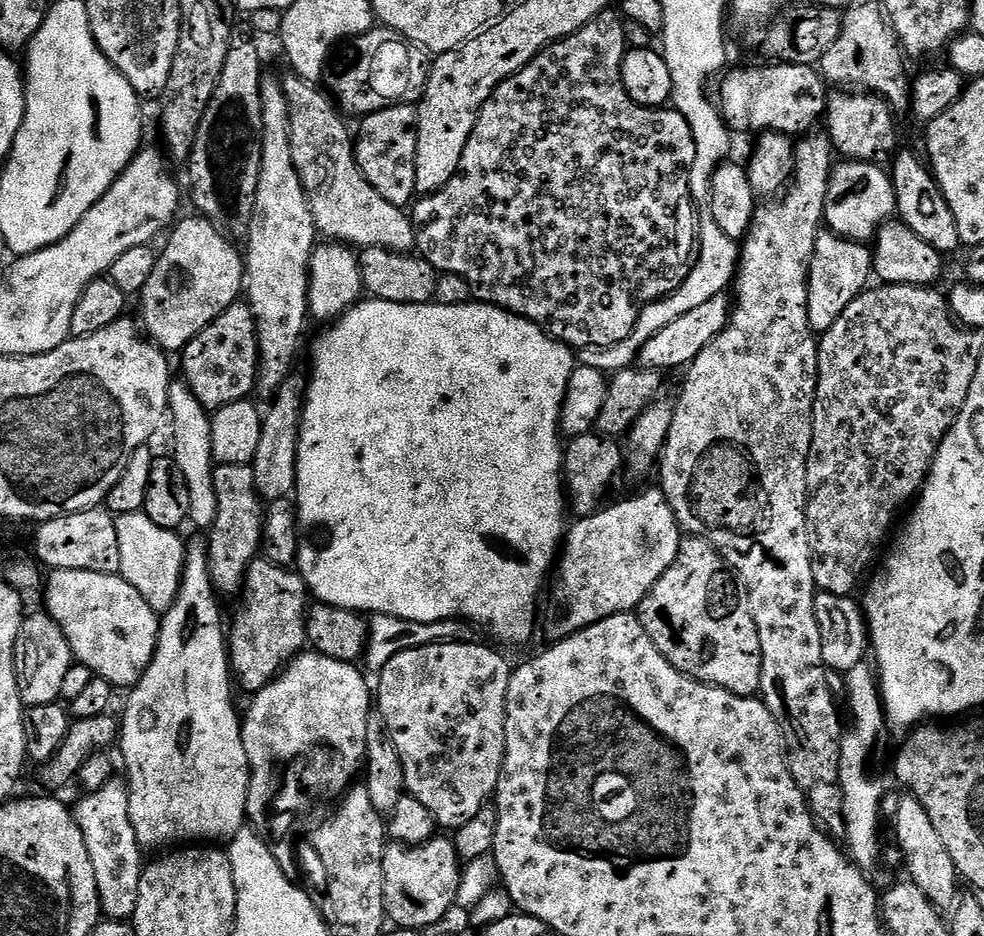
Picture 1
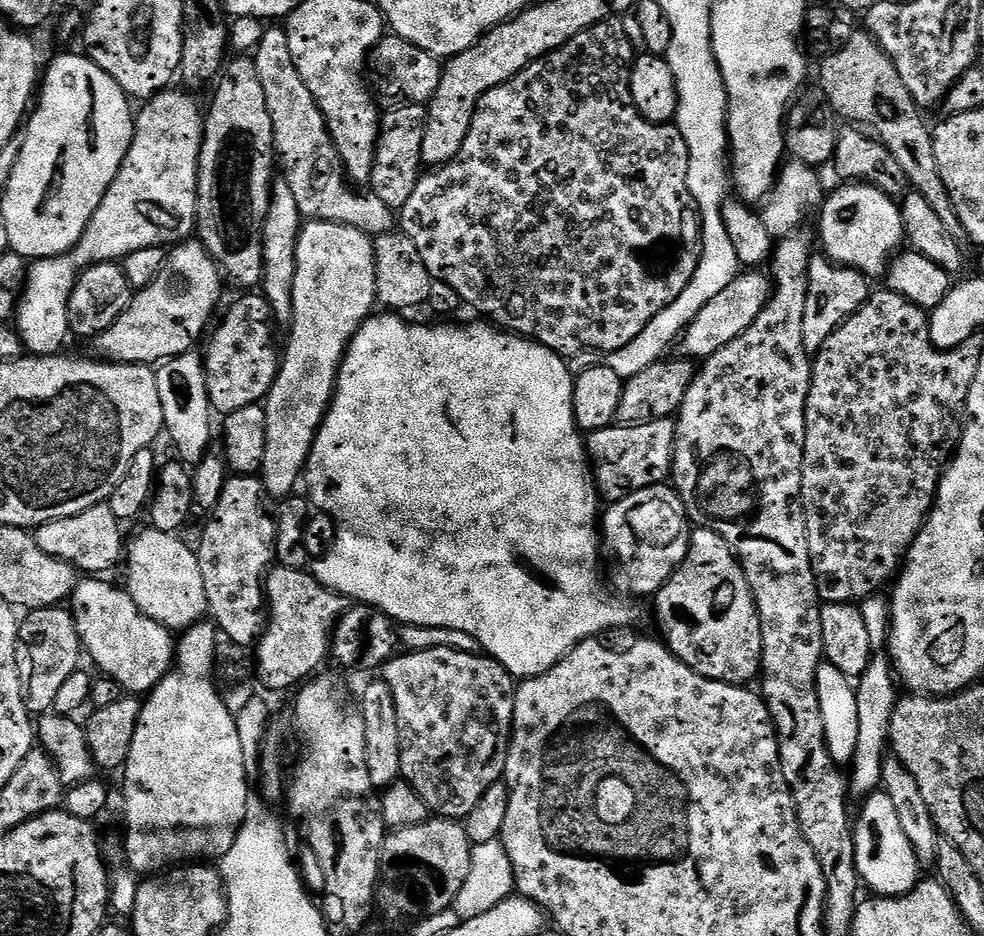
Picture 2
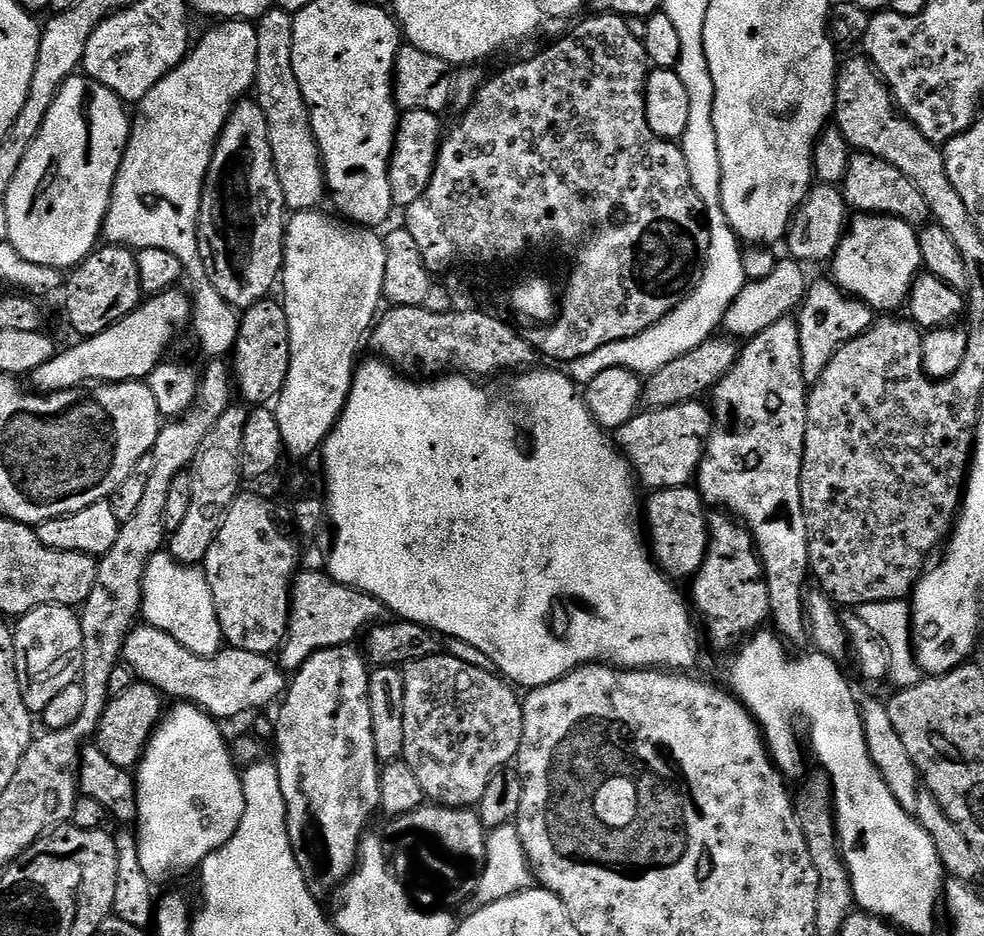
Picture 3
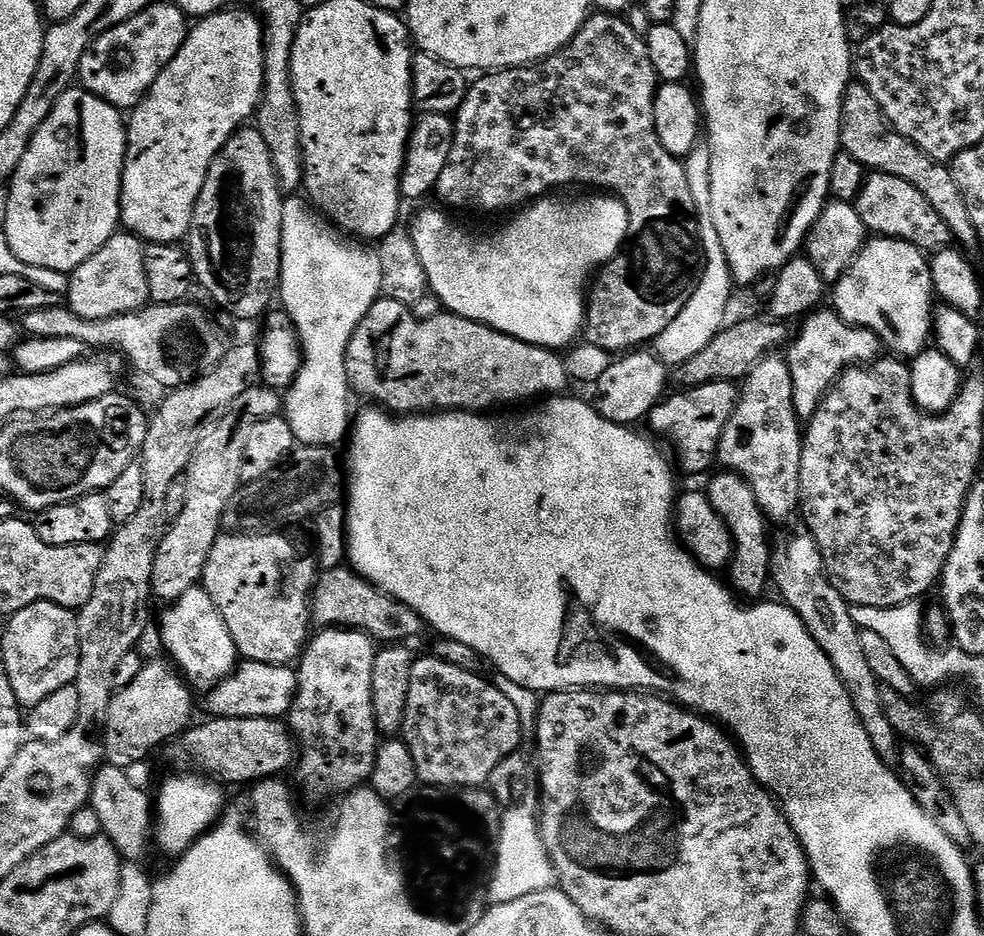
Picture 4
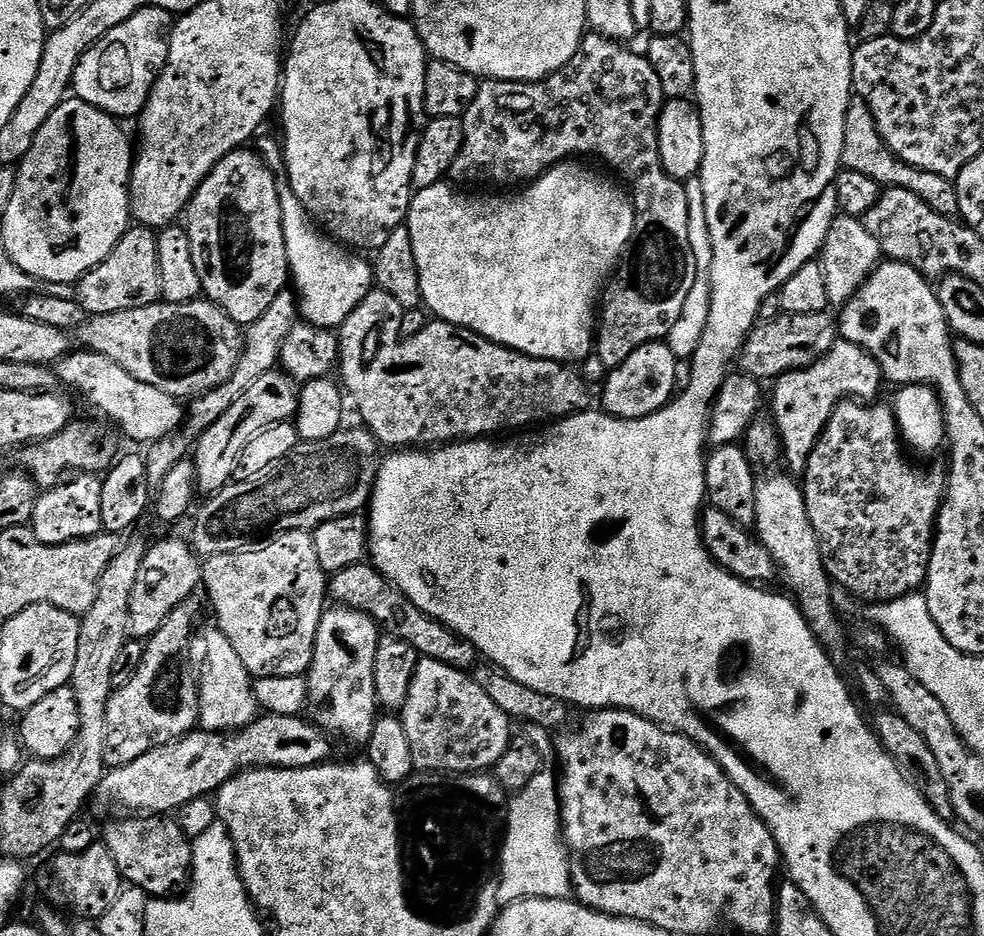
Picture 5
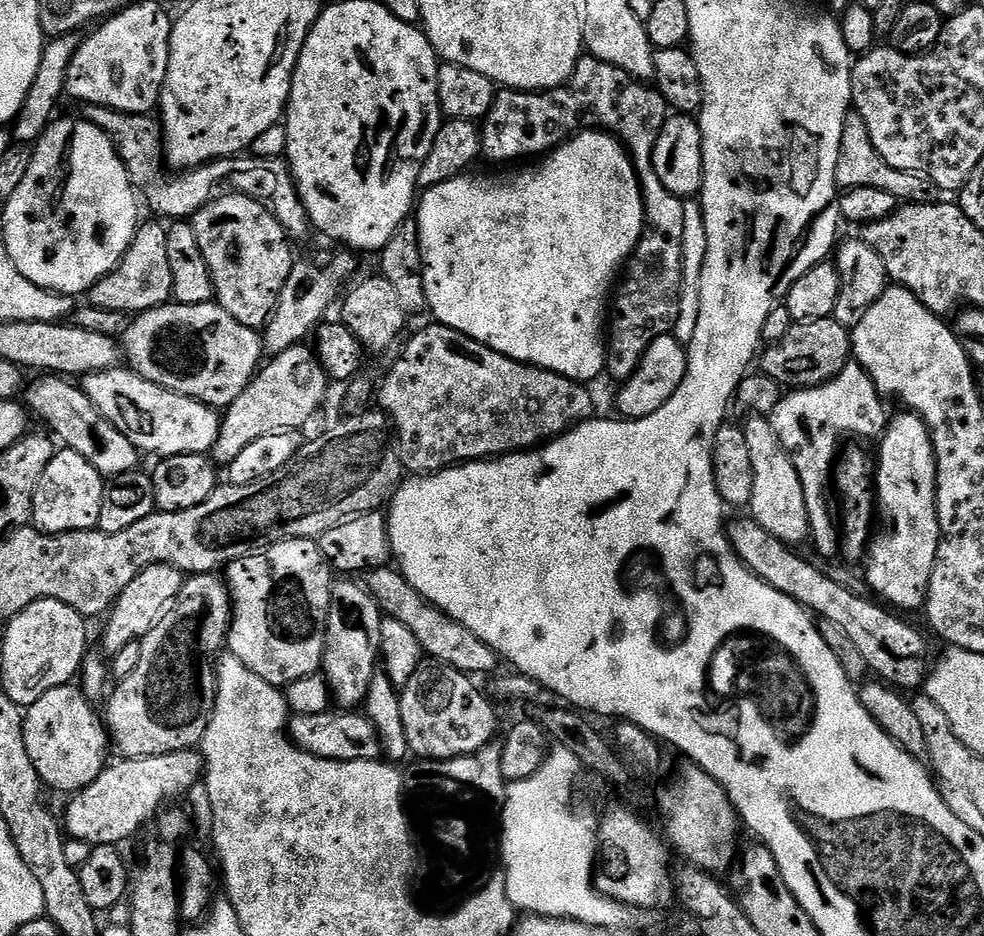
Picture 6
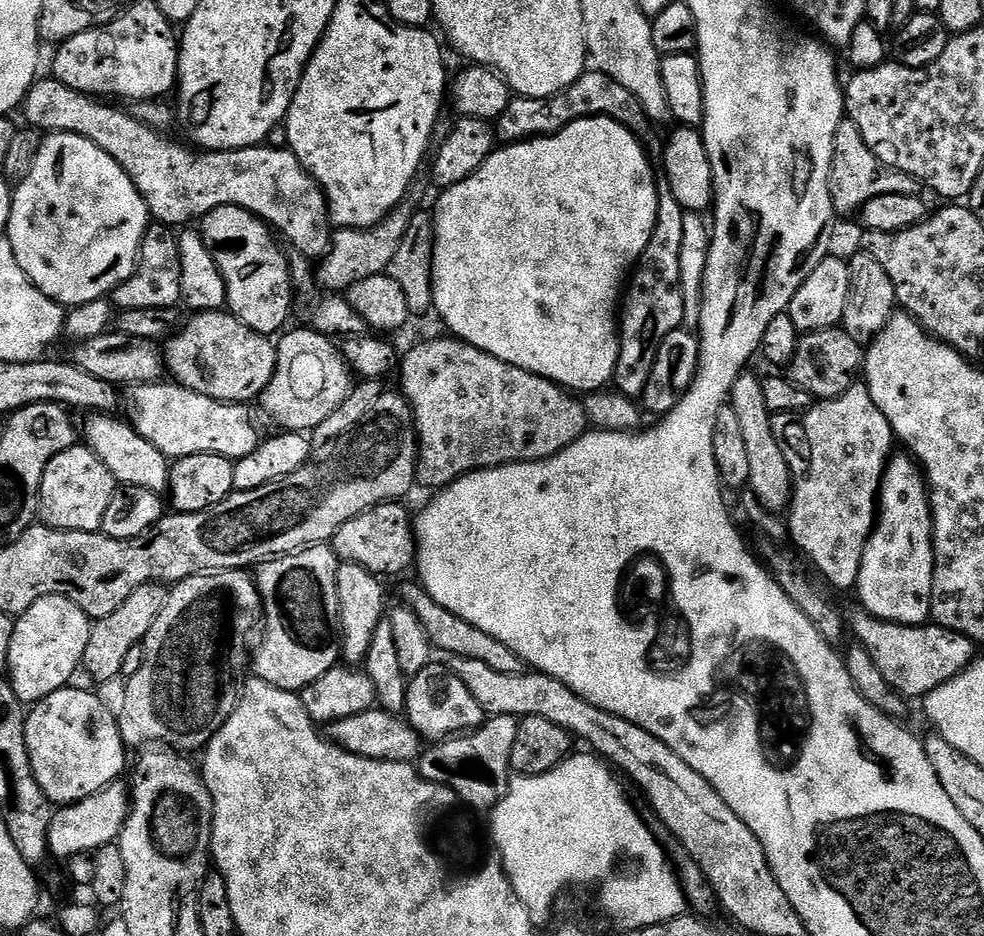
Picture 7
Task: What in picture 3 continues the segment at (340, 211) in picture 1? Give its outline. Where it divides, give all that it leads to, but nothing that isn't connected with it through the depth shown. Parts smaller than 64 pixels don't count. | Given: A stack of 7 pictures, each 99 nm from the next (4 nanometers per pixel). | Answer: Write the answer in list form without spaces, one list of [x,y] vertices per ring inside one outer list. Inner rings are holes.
[[[271,8],[260,19],[255,21],[258,34],[258,70],[254,85],[254,99],[262,106],[262,114],[266,114],[266,130],[270,134],[270,154],[274,158],[274,170],[278,174],[278,182],[282,186],[282,198],[285,209],[289,213],[316,210],[326,200],[324,183],[324,164],[320,161],[320,151],[312,133],[312,117],[308,114],[308,104],[304,101],[302,90],[298,86],[298,78],[294,78],[294,22],[293,13],[284,8]]]

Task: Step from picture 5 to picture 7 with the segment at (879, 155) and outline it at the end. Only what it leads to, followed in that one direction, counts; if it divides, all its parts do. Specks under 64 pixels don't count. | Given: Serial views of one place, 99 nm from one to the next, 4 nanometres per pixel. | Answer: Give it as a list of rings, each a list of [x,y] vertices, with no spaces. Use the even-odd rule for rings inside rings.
[[[843,119],[834,134],[834,158],[832,159],[832,185],[830,194],[834,202],[837,217],[855,217],[870,198],[878,198],[882,194],[910,194],[917,195],[921,191],[920,181],[882,164],[877,156],[866,146],[862,138],[862,130],[854,126],[850,119]]]

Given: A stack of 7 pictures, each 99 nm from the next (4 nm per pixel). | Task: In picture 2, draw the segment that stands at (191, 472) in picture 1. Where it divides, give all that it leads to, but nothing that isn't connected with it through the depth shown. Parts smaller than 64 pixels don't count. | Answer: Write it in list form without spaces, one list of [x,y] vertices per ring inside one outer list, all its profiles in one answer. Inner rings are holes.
[[[193,350],[182,354],[181,356],[174,356],[170,360],[165,360],[156,368],[156,377],[158,378],[158,398],[162,398],[162,414],[164,415],[164,432],[166,436],[172,439],[172,444],[177,448],[179,459],[189,466],[199,464],[200,459],[204,457],[206,445],[204,445],[204,408],[206,412],[206,405],[208,404],[208,387],[206,386],[206,370],[204,369],[204,358],[199,351]]]

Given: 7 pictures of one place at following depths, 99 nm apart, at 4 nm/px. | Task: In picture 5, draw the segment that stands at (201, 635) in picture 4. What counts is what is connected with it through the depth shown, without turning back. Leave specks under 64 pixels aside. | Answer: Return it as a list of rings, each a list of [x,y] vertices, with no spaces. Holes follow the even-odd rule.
[[[219,627],[212,629],[204,636],[204,657],[200,664],[198,683],[200,685],[200,723],[199,727],[206,732],[235,730],[252,723],[258,715],[258,699],[254,687],[254,677],[242,666],[238,650],[221,632]]]

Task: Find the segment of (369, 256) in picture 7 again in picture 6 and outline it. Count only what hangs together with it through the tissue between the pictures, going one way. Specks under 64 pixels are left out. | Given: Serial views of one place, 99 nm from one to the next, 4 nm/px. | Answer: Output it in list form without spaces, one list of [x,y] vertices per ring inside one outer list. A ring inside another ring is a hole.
[[[348,250],[336,251],[340,252],[322,253],[317,258],[316,264],[312,260],[300,259],[293,263],[290,278],[286,280],[286,286],[280,291],[280,303],[277,304],[276,311],[268,319],[262,332],[265,349],[272,356],[282,354],[282,350],[290,350],[296,344],[305,343],[316,329],[325,323],[327,316],[324,315],[331,310],[332,303],[336,299],[336,303],[341,299],[345,291],[344,283],[356,268],[357,257]]]

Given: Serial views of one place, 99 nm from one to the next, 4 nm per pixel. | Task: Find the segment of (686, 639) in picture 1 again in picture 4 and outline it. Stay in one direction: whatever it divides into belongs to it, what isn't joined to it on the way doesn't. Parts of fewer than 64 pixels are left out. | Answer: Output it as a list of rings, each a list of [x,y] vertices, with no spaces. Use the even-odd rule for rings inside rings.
[[[727,470],[718,472],[711,477],[713,480],[706,485],[706,491],[710,506],[714,506],[717,514],[724,519],[732,535],[732,543],[734,545],[732,563],[726,569],[727,575],[732,575],[732,580],[730,579],[731,587],[741,597],[748,596],[744,598],[763,597],[760,595],[767,588],[770,588],[770,577],[772,574],[772,554],[774,548],[773,545],[768,545],[770,521],[758,506],[758,500],[754,498],[754,492],[750,490],[746,478],[742,478],[736,472]]]

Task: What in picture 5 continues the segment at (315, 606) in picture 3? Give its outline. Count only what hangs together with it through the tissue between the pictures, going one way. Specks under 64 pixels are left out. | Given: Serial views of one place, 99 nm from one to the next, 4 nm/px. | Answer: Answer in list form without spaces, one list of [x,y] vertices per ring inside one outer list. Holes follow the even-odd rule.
[[[365,562],[354,566],[346,566],[346,570],[335,573],[330,580],[330,596],[336,604],[345,604],[348,608],[358,608],[363,612],[367,612],[368,617],[375,620],[377,624],[385,629],[394,630],[395,635],[401,636],[403,640],[410,642],[410,646],[418,649],[421,657],[446,662],[450,666],[465,670],[472,670],[478,663],[476,647],[469,640],[463,640],[457,632],[452,632],[445,624],[430,618],[430,614],[426,614],[418,606],[414,606],[414,602],[410,602],[410,598],[406,598],[402,594],[400,587],[389,582],[371,563]]]

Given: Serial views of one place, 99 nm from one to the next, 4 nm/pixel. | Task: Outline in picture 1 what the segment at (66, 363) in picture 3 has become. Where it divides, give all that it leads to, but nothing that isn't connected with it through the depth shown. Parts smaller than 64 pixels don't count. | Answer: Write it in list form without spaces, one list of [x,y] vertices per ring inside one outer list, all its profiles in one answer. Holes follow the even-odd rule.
[[[199,214],[191,215],[185,215],[167,233],[164,252],[162,248],[157,255],[154,274],[150,274],[150,282],[146,282],[138,297],[138,320],[143,331],[168,354],[183,353],[199,332],[241,299],[246,284],[246,260],[241,249],[239,252],[215,224]]]

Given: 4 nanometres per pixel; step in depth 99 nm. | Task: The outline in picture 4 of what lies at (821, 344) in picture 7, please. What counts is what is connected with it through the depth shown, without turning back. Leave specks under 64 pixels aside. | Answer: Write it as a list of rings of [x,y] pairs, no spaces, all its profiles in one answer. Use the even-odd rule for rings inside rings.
[[[775,318],[767,319],[744,320],[741,324],[734,325],[733,328],[731,326],[721,328],[720,333],[710,342],[710,346],[706,346],[706,350],[694,354],[694,358],[690,358],[690,362],[679,365],[675,369],[675,379],[677,376],[684,383],[681,385],[685,389],[697,388],[715,380],[743,381],[758,361],[763,360],[765,356],[775,353],[777,350],[783,349],[789,343],[789,325]]]

